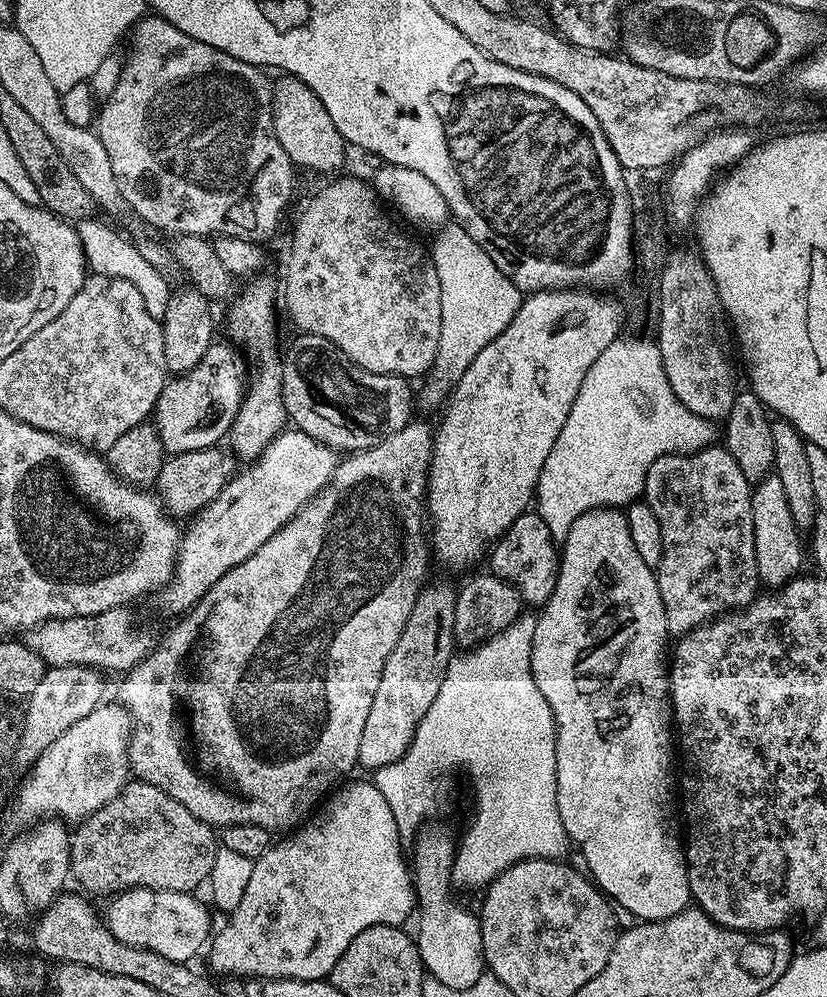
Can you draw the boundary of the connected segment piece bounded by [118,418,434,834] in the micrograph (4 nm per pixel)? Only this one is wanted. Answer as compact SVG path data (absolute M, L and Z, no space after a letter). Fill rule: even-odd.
M416 418L400 432L390 434L390 438L378 442L378 446L345 455L337 463L330 482L309 504L298 510L298 514L294 514L294 518L290 518L290 522L286 522L286 526L282 526L267 542L262 542L262 546L258 546L258 550L250 554L246 562L222 574L212 589L194 607L183 613L173 623L177 624L161 640L159 637L155 641L148 657L135 664L129 672L123 673L121 680L124 681L120 684L118 702L132 718L132 736L128 740L128 770L135 779L150 786L158 786L158 790L170 794L174 802L182 802L182 806L186 806L194 818L211 824L213 829L223 830L235 824L249 824L279 834L295 829L329 795L333 785L343 781L343 776L352 767L357 767L362 730L366 726L374 694L378 691L384 663L402 634L402 626L406 626L406 618L410 618L410 610L414 610L420 589L426 584L424 575L428 572L428 560L430 564L430 540L426 535L425 500L433 435L433 425ZM175 704L185 704L192 715L192 732L201 744L197 760L191 760L184 749L184 739L188 736L187 722L168 720Z

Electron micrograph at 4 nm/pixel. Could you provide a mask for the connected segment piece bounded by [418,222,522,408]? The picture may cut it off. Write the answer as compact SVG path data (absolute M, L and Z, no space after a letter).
M449 222L435 236L432 248L430 244L430 255L432 265L438 270L442 290L442 330L431 373L423 381L425 384L418 388L418 404L424 408L443 405L447 401L462 374L466 374L466 366L478 358L478 350L494 342L494 338L510 326L522 299L520 289L506 278L506 274L502 274L502 270L498 270L498 266L494 266L494 262L490 262L486 250L466 234L461 224Z

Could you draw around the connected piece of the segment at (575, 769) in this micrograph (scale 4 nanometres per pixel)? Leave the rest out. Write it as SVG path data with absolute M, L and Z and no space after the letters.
M595 508L586 514L582 514L582 518L575 520L570 526L570 534L566 534L566 538L562 541L562 551L560 557L560 573L557 578L557 584L554 586L553 593L550 594L548 601L539 609L536 616L536 625L534 626L534 638L532 639L532 677L538 686L538 690L542 690L542 698L546 698L550 710L554 714L554 722L556 723L556 797L558 798L558 814L562 818L562 826L566 826L568 831L568 839L573 845L580 847L580 852L584 855L583 867L586 869L587 875L591 877L597 888L612 901L613 905L625 908L630 915L636 916L637 921L647 922L650 920L665 920L674 914L678 914L682 909L689 907L692 900L692 891L690 890L690 882L688 881L688 858L686 855L686 844L682 839L682 828L678 823L678 804L672 801L672 788L674 792L674 772L672 776L672 748L674 752L674 717L672 715L672 694L670 691L670 668L666 663L666 653L670 648L670 633L668 630L668 619L666 618L666 606L662 606L662 594L658 590L658 582L653 568L646 566L646 562L642 562L641 556L638 554L634 542L630 539L630 526L628 525L628 517L620 508Z

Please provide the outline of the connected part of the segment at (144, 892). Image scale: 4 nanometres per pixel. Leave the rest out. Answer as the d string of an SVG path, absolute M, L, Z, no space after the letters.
M127 888L125 892L117 892L109 899L112 901L108 904L108 913L103 913L102 919L118 942L154 950L154 954L162 954L162 958L188 964L199 954L200 947L209 943L213 931L212 920L208 917L209 905L194 897L192 892Z

